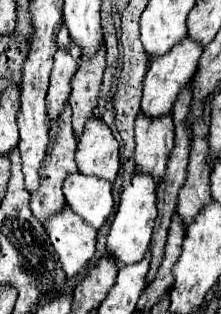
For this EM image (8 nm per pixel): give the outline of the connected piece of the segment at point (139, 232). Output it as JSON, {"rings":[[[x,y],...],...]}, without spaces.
{"rings":[[[136,170],[132,174],[130,184],[124,186],[120,192],[120,204],[108,234],[108,252],[116,258],[118,266],[124,266],[128,262],[138,262],[140,258],[144,258],[144,252],[148,250],[152,238],[154,220],[156,220],[156,182],[150,174]]]}

